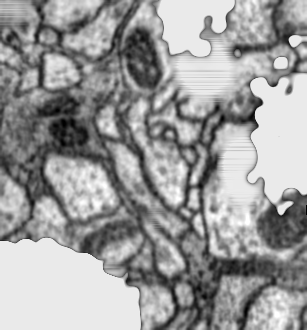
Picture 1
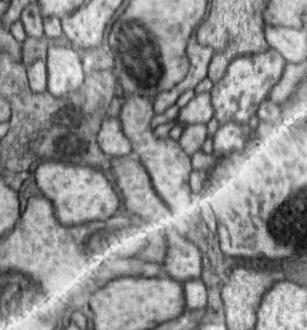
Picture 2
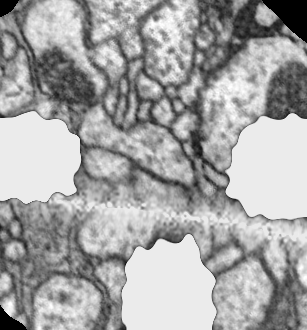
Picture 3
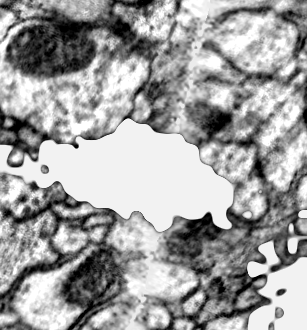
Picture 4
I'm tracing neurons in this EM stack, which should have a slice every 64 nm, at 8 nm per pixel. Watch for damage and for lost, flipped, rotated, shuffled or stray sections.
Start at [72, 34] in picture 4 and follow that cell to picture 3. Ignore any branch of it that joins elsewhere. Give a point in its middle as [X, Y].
[256, 107]

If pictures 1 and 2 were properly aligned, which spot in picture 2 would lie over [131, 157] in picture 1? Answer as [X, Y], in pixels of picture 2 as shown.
[133, 164]

